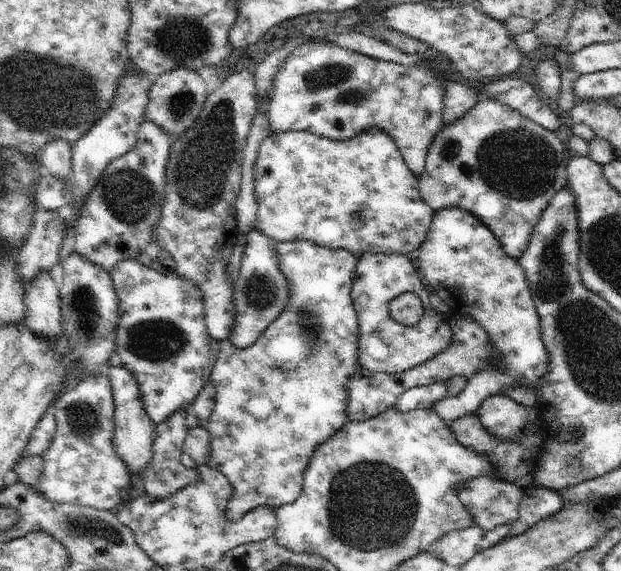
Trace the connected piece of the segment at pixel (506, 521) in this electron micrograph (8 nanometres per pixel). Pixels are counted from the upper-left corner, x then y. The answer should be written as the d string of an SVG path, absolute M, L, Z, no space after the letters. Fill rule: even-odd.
M478 476L462 482L455 491L459 502L466 508L471 515L476 526L491 530L503 525L516 525L519 518L519 503L525 490L518 486L490 476Z

